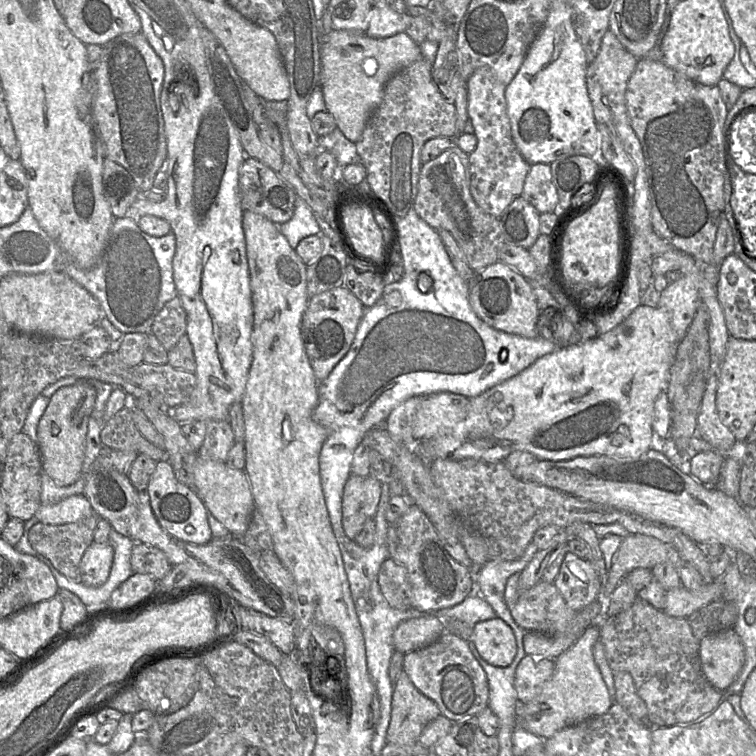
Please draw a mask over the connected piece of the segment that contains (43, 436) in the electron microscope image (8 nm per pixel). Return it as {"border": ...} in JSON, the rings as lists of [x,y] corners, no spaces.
{"border":[[[87,380],[58,389],[49,399],[38,427],[38,447],[42,457],[43,471],[59,487],[74,484],[82,475],[85,458],[88,420],[94,407],[96,390]]]}

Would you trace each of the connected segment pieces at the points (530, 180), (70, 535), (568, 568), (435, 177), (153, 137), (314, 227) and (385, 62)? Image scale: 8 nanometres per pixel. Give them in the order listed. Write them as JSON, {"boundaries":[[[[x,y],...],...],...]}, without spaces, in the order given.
{"boundaries":[[[[531,164],[521,196],[539,213],[553,212],[559,202],[550,164]]],[[[93,513],[76,523],[50,525],[39,522],[29,530],[28,539],[33,549],[49,559],[62,575],[74,582],[80,582],[80,563],[85,551],[93,543],[98,518]]],[[[567,553],[553,582],[567,606],[579,611],[596,600],[600,581],[590,561]]],[[[453,145],[435,159],[422,164],[413,208],[433,229],[451,233],[475,272],[499,261],[499,251],[505,243],[501,220],[475,203],[470,192],[469,155],[458,146]]],[[[123,34],[103,45],[101,61],[94,71],[96,90],[92,112],[104,144],[106,159],[123,166],[141,193],[153,189],[159,170],[165,168],[167,145],[160,96],[164,79],[162,59],[144,34]]],[[[298,195],[292,218],[279,225],[279,229],[293,249],[297,247],[303,238],[311,235],[321,236],[321,229],[315,215],[307,203]]],[[[331,30],[321,36],[319,87],[324,96],[326,111],[333,116],[337,128],[349,141],[357,143],[361,139],[370,116],[382,102],[384,88],[390,78],[421,57],[420,46],[406,32],[386,38],[373,38],[346,30]]]]}

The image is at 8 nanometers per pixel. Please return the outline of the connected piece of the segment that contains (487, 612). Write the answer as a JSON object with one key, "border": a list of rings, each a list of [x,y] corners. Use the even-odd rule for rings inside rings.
{"border":[[[468,596],[461,603],[433,614],[442,621],[458,620],[470,626],[496,617],[493,608],[481,596]]]}

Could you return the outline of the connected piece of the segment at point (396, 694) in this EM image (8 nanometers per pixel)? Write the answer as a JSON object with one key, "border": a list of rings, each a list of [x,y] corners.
{"border":[[[402,670],[393,686],[387,743],[410,745],[418,742],[425,726],[439,715],[435,702],[418,691]]]}

